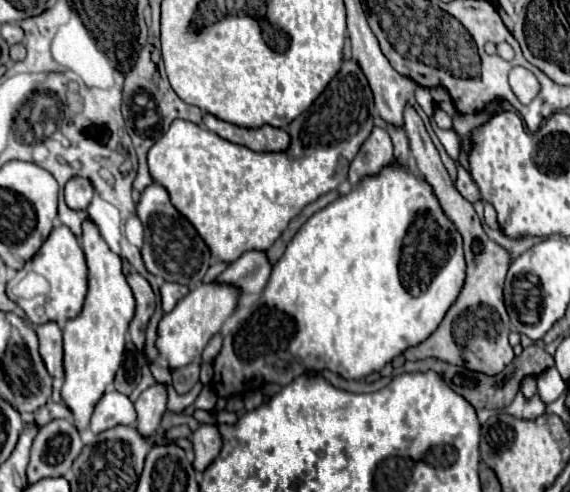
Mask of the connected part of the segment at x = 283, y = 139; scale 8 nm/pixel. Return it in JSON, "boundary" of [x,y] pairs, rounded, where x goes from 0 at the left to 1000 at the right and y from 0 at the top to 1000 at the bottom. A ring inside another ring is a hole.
{"boundary":[[[358,232],[354,244],[386,280],[411,289],[411,293],[428,293],[449,309],[495,309],[495,305],[502,305],[502,297],[509,289],[509,276],[498,264],[481,260],[481,256],[425,260],[425,256],[393,248],[372,232]]]}

